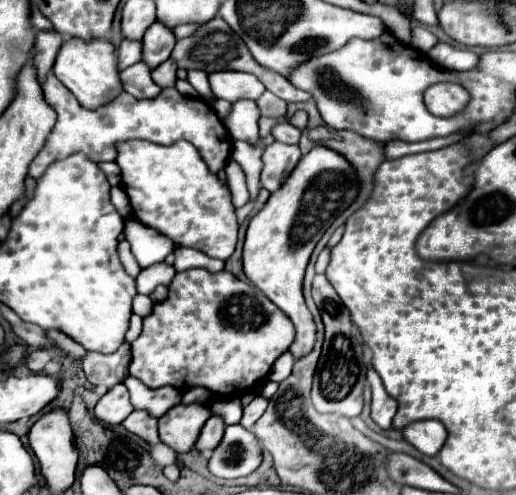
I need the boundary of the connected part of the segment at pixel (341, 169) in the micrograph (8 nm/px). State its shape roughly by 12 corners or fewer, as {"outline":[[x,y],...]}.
{"outline":[[315,146],[249,222],[243,272],[315,344],[309,256],[355,200],[353,166]]}

